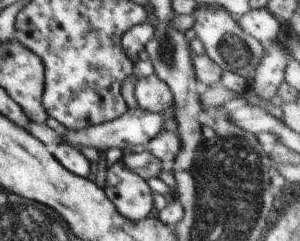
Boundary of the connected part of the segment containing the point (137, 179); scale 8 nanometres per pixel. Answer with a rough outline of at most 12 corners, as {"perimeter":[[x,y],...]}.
{"perimeter":[[122,160],[107,167],[103,190],[118,213],[142,221],[155,209],[146,180]]}

